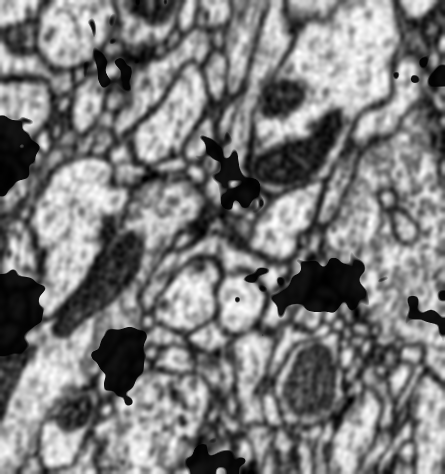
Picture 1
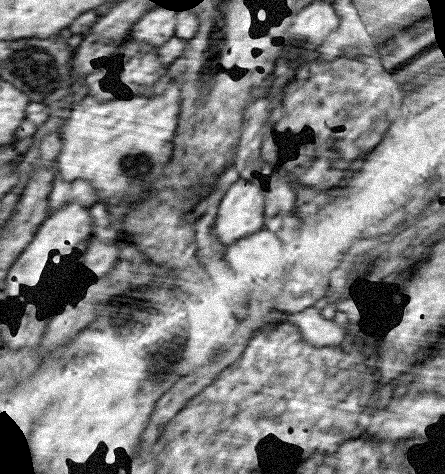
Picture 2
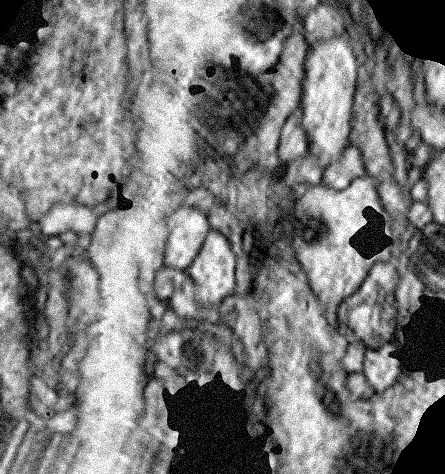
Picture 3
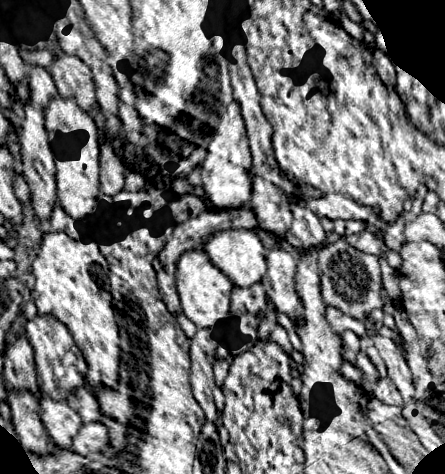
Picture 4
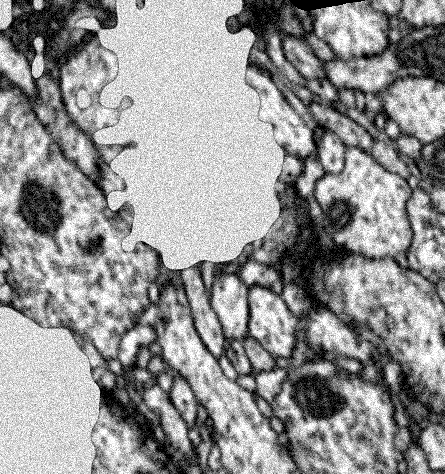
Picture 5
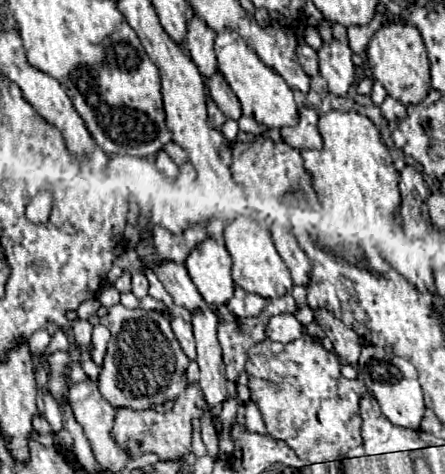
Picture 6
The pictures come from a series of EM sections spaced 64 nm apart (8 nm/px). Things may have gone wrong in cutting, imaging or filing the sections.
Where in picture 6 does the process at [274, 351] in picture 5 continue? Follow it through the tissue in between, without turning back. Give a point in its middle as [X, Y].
[257, 267]

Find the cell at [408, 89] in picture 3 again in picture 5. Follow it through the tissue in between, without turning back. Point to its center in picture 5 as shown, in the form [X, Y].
[309, 66]

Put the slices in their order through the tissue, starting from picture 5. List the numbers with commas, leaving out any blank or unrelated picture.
5, 3, 2, 4, 1, 6

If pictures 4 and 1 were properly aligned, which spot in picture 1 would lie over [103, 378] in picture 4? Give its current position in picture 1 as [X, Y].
[47, 300]

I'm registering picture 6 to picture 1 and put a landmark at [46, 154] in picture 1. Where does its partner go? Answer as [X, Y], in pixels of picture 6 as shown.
[374, 106]

